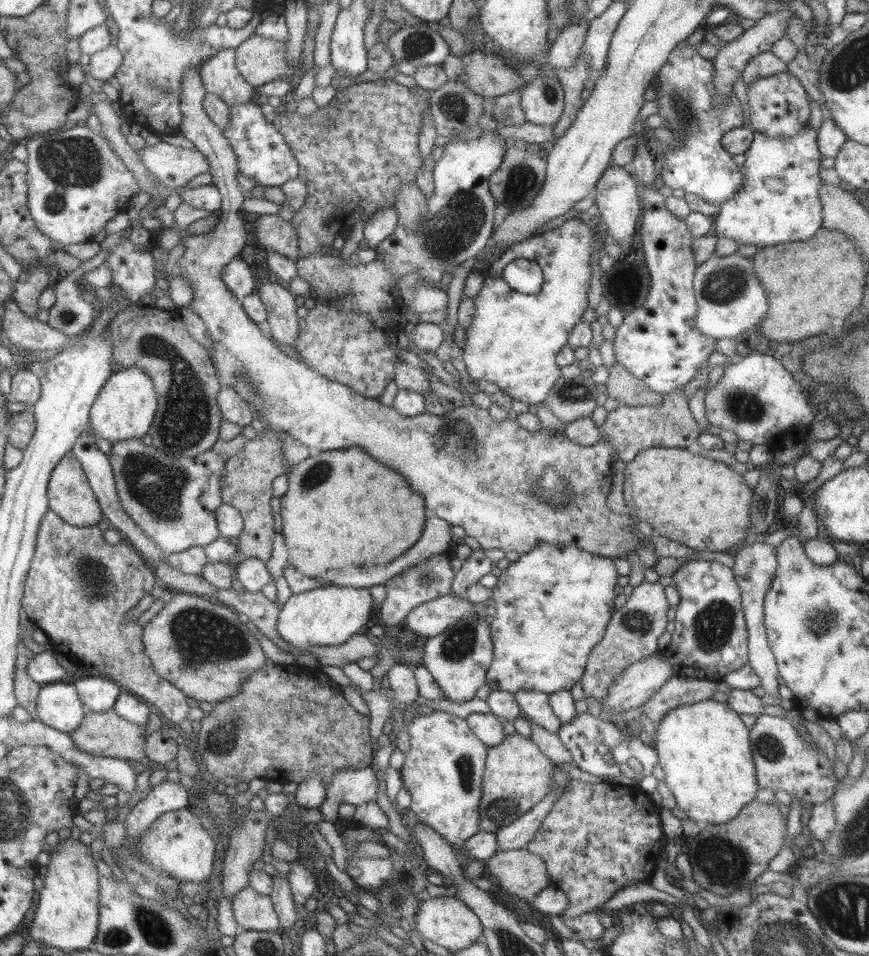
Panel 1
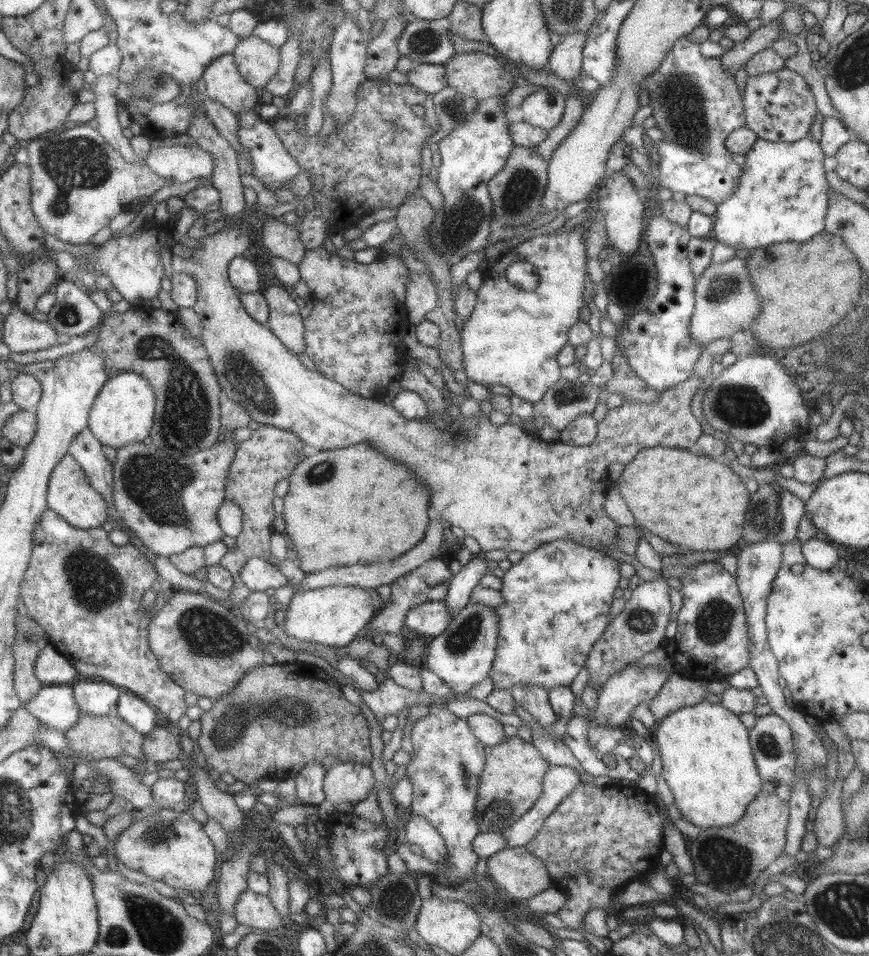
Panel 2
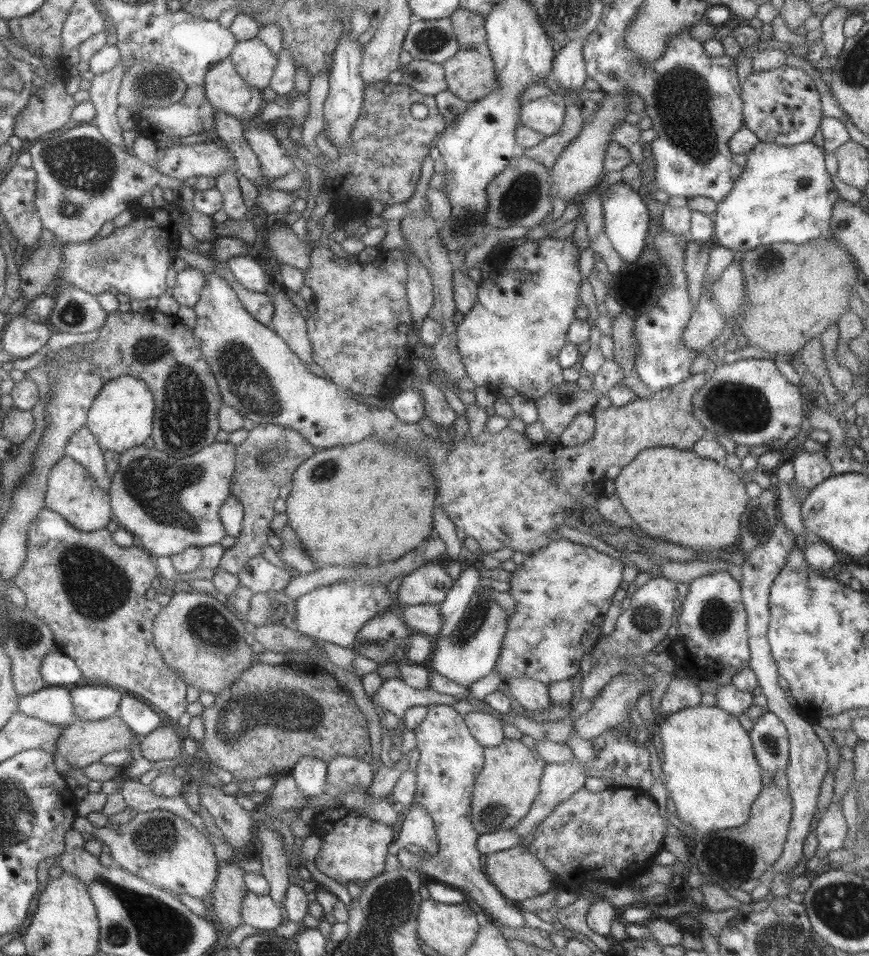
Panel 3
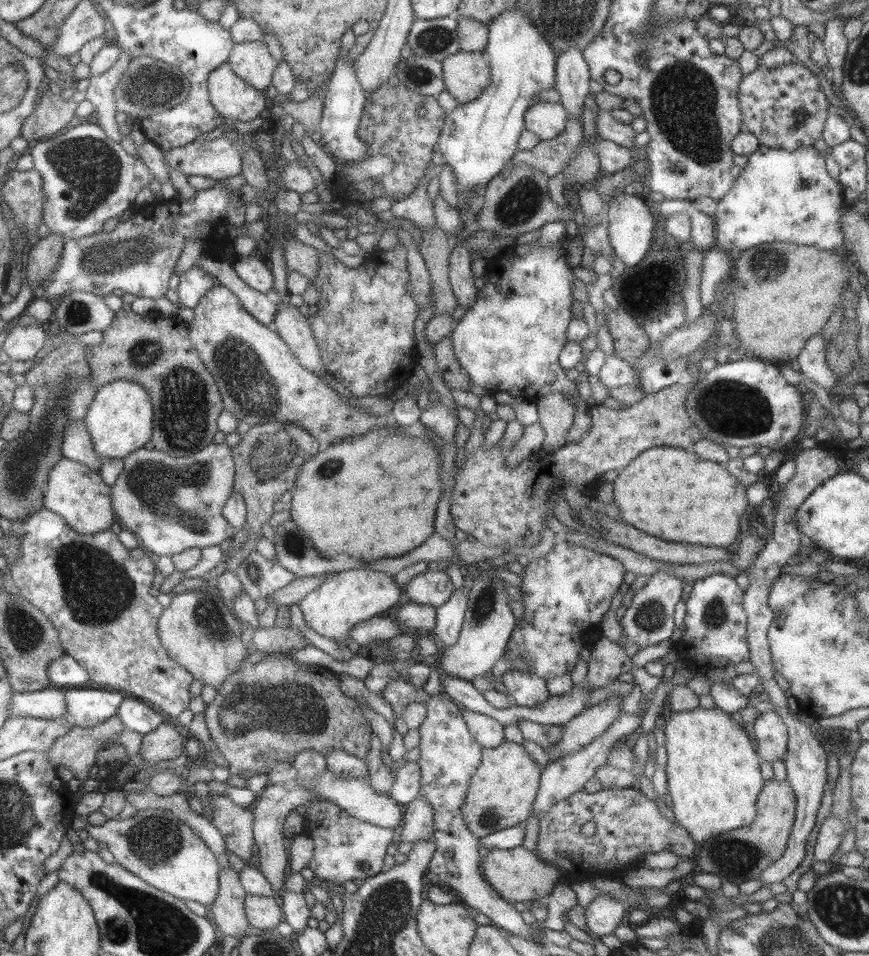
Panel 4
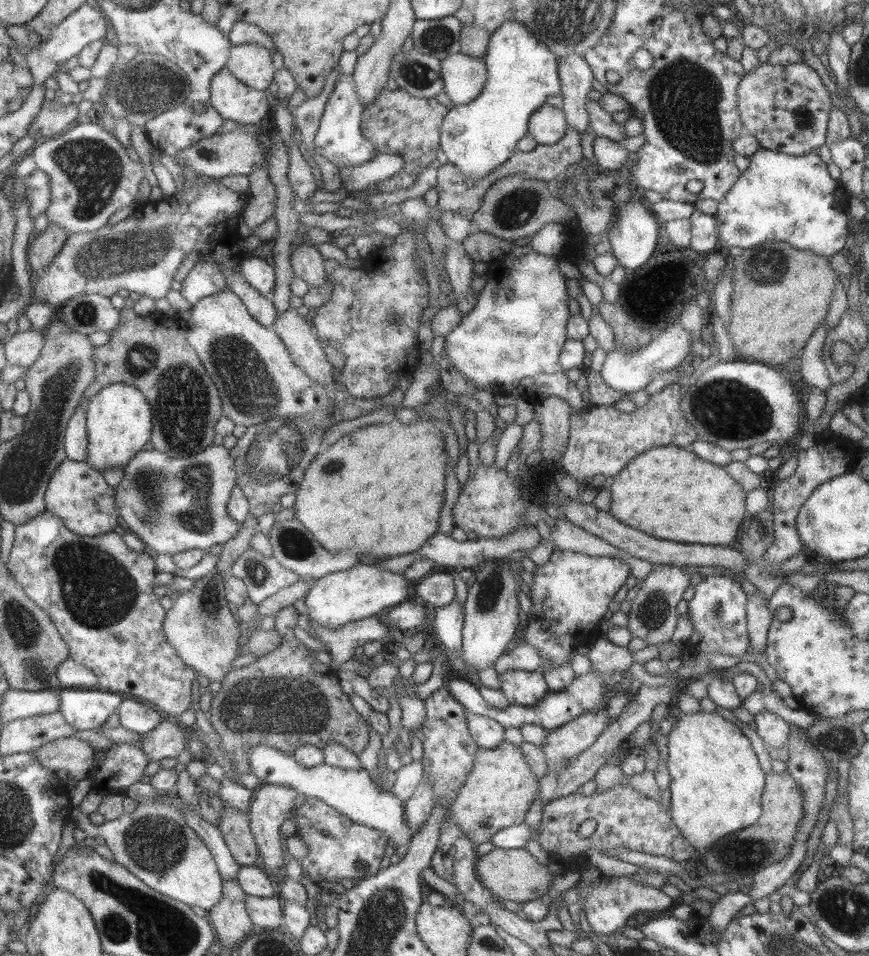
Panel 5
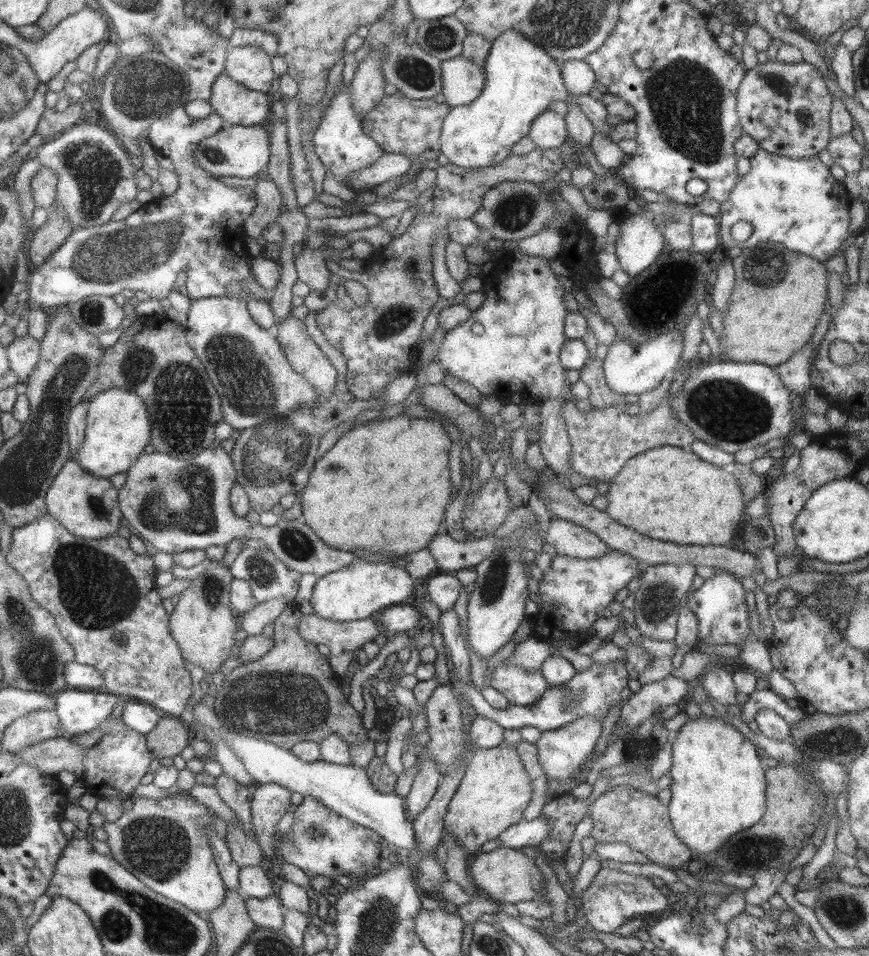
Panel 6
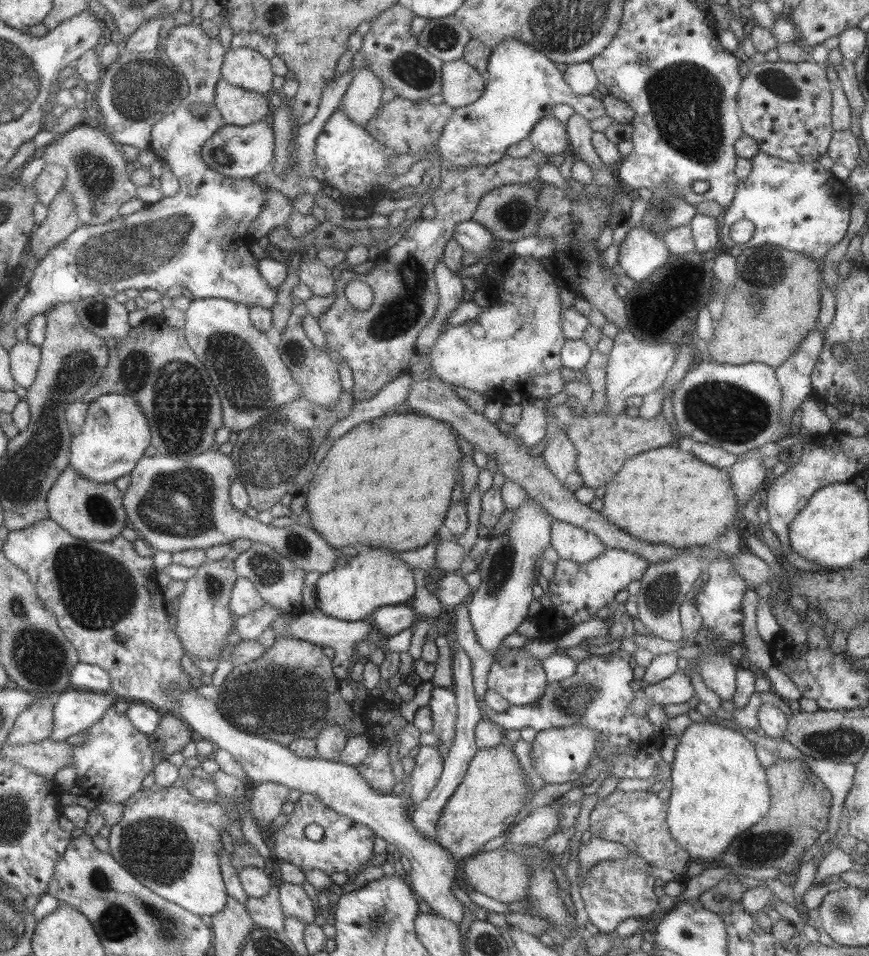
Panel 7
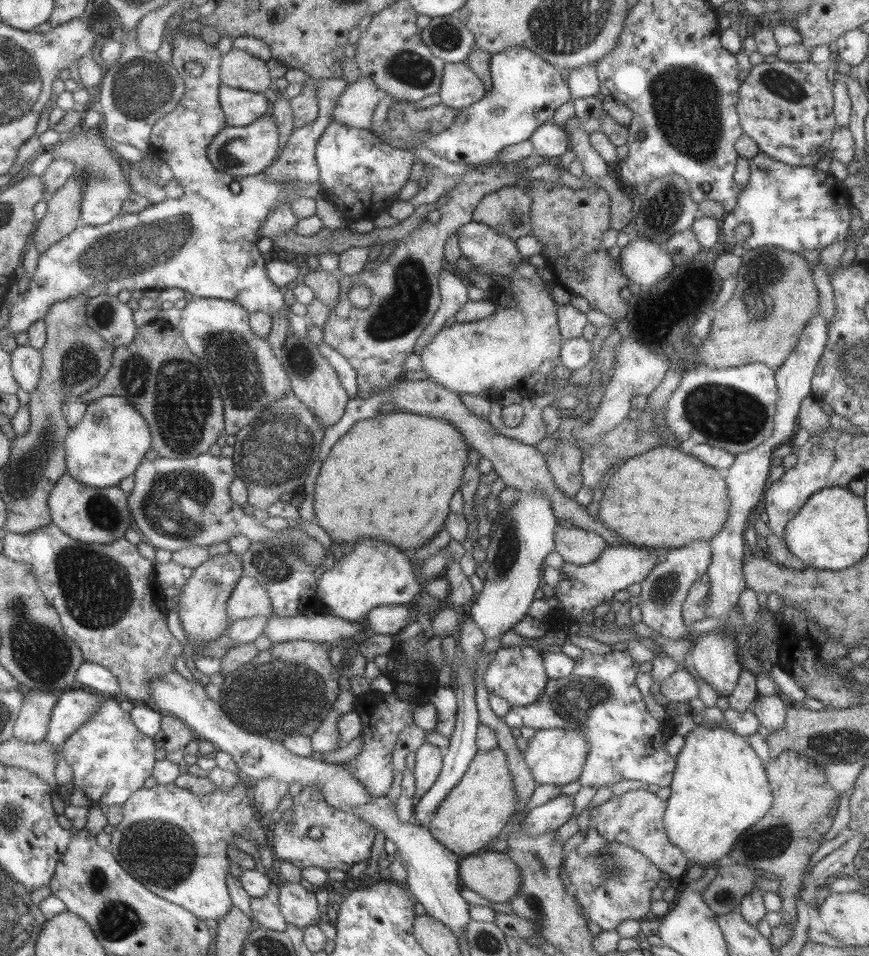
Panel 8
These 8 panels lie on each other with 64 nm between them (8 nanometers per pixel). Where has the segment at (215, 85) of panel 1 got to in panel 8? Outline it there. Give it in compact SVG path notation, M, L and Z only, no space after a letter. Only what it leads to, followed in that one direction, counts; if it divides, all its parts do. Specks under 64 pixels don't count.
M219 84L217 101L229 126L247 126L267 112L263 93L239 90Z

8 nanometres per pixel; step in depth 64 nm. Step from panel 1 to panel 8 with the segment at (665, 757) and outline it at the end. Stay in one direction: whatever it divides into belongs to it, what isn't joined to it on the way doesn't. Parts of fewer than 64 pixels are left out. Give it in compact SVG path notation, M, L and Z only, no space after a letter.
M699 724L683 738L683 745L675 757L675 768L670 782L670 795L663 813L665 835L690 864L708 866L726 859L731 848L747 828L765 816L772 803L771 789L763 762L751 749L747 737L728 728Z

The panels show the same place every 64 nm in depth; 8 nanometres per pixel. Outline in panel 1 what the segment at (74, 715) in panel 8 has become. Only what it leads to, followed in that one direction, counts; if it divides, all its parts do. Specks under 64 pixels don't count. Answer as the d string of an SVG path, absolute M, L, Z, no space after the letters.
M92 674L70 681L81 704L91 712L105 712L111 709L119 693L123 691L122 687L103 675Z

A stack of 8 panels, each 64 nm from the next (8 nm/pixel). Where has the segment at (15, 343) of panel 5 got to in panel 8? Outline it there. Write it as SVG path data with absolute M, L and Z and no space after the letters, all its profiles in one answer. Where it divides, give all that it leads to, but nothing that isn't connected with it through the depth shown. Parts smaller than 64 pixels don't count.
M17 345L10 352L10 370L15 383L25 393L31 393L39 383L42 359L39 350L31 345Z

